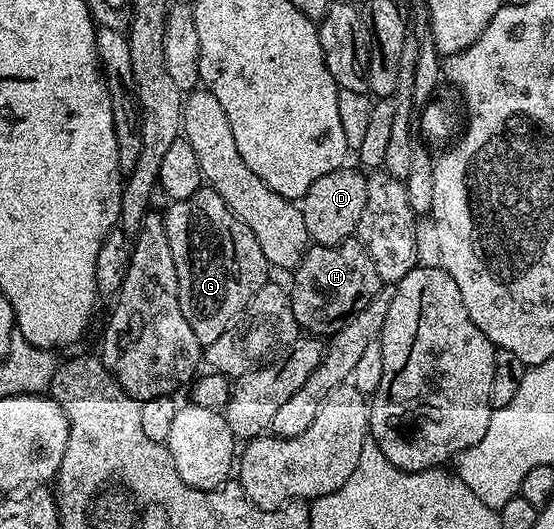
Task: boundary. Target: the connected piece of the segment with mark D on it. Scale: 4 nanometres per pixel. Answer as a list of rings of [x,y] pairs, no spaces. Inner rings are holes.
[[[343,167],[336,171],[328,171],[328,175],[320,175],[320,179],[316,179],[316,183],[312,183],[312,187],[308,187],[308,191],[300,198],[304,227],[308,227],[308,235],[315,245],[339,245],[342,241],[351,240],[358,232],[360,215],[364,215],[364,203],[368,199],[367,174],[361,168],[350,168]]]

